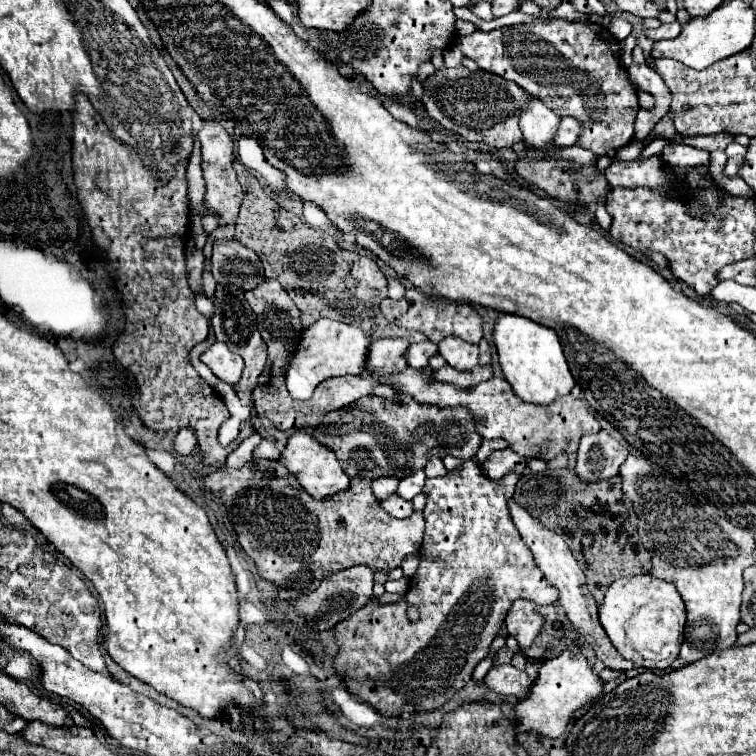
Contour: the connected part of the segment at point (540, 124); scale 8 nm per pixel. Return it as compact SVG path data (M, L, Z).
M539 98L529 100L529 106L521 112L521 132L523 140L533 146L545 146L553 142L553 134L557 132L559 116L549 110Z

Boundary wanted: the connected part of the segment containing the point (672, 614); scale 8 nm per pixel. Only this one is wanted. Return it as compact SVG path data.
M651 574L619 578L599 606L599 622L623 658L647 670L669 670L683 644L685 604L673 584Z

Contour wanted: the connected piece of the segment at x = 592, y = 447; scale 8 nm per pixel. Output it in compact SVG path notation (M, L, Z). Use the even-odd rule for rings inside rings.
M601 430L599 434L589 434L581 438L577 450L575 474L585 482L609 480L619 474L619 466L629 456L629 450L615 438Z

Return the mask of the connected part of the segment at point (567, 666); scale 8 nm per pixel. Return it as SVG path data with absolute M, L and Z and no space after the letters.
M563 652L553 660L545 660L529 690L529 696L515 706L515 732L535 732L539 736L559 738L565 732L571 714L595 700L601 694L601 688L603 682L593 674L585 656Z

